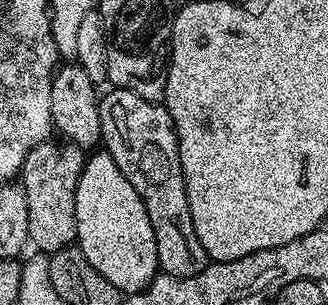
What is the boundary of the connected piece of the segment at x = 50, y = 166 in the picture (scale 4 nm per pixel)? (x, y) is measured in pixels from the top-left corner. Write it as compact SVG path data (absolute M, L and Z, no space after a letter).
M50 139L39 143L23 159L23 167L19 174L19 183L27 195L27 227L29 228L29 241L34 245L34 250L48 255L68 249L77 240L77 224L75 223L75 187L81 174L83 164L83 150L78 145L60 143L56 145L56 140Z

